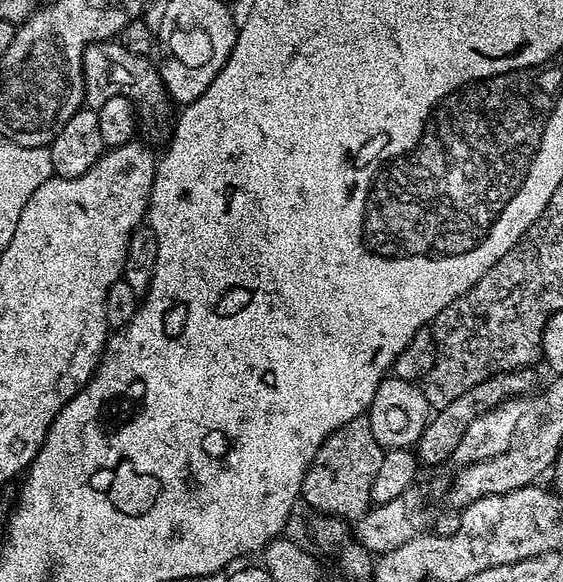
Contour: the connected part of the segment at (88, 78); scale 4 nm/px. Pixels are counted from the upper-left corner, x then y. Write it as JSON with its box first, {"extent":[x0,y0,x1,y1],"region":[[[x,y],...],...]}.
{"extent":[83,40,175,116],"region":[[[113,40],[89,44],[83,58],[85,104],[99,106],[107,98],[126,96],[135,104],[145,104],[145,108],[149,108],[149,116],[165,116],[165,112],[173,116],[175,108],[171,103],[171,94],[165,88],[158,65],[151,61],[149,56],[131,54],[131,50]]]}

